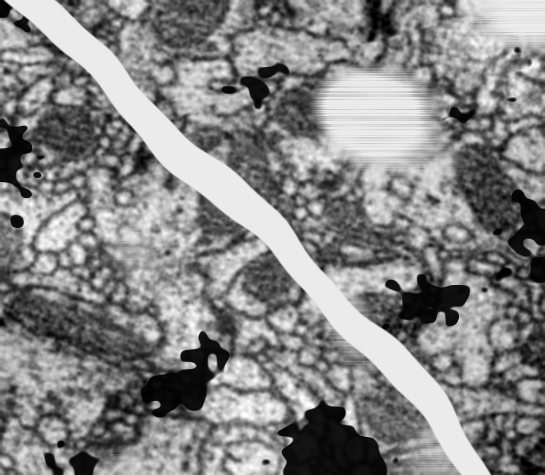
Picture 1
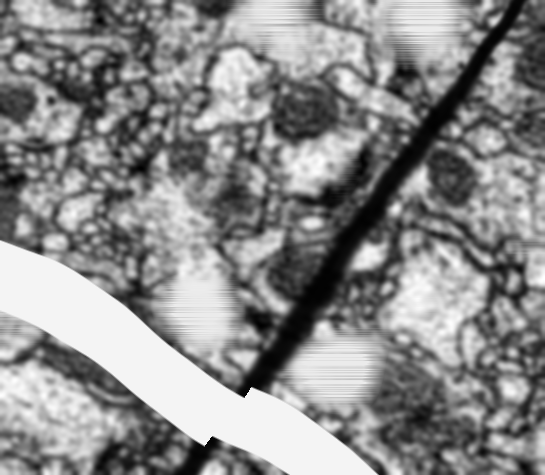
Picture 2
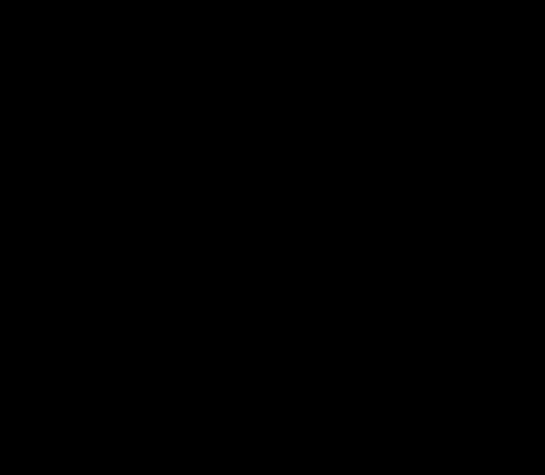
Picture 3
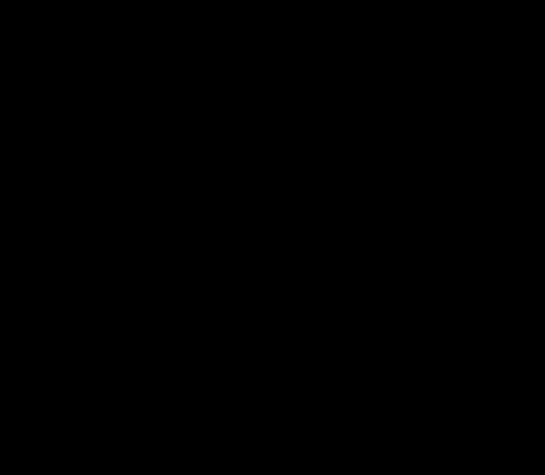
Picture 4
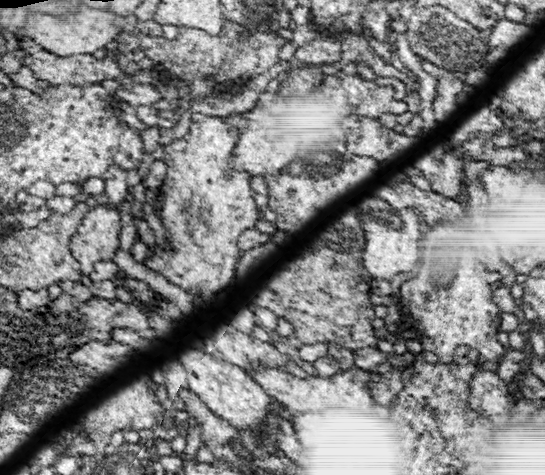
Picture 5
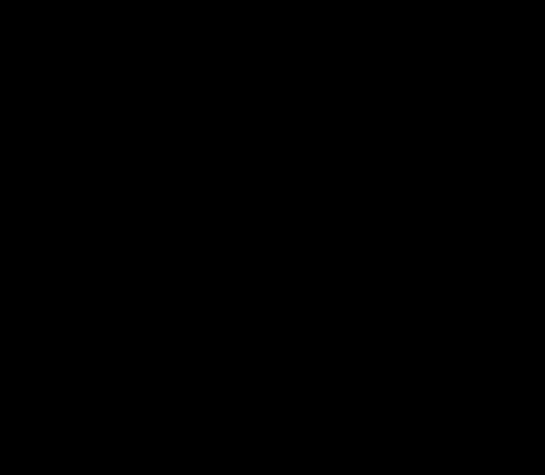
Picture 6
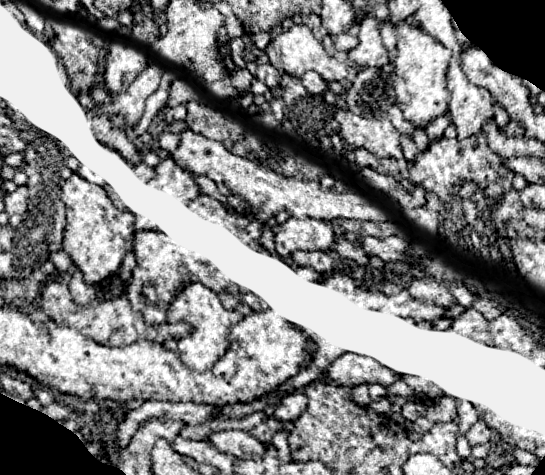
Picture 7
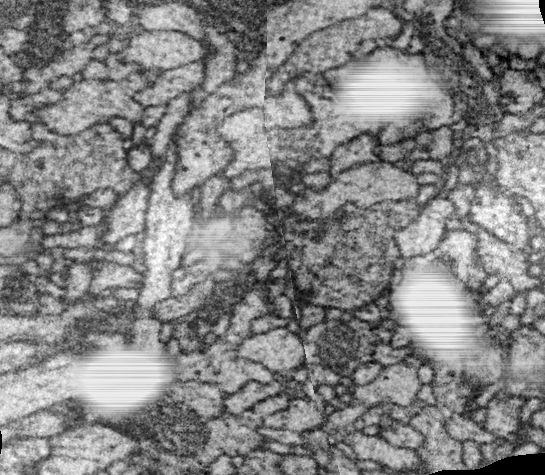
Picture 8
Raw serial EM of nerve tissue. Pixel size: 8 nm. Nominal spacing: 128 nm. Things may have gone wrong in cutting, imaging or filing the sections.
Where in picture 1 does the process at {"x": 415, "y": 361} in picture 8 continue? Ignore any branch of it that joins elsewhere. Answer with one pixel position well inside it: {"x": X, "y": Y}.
{"x": 227, "y": 405}

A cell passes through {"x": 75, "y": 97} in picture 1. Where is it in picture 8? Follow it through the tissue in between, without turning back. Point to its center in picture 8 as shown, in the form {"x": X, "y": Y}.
{"x": 185, "y": 78}

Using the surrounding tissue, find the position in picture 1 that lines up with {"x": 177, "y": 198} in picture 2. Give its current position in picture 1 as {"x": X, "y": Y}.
{"x": 169, "y": 201}

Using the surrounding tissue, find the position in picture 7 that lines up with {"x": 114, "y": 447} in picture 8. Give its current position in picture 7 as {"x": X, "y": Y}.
{"x": 513, "y": 241}

